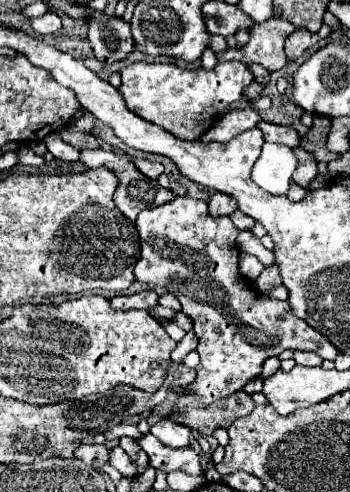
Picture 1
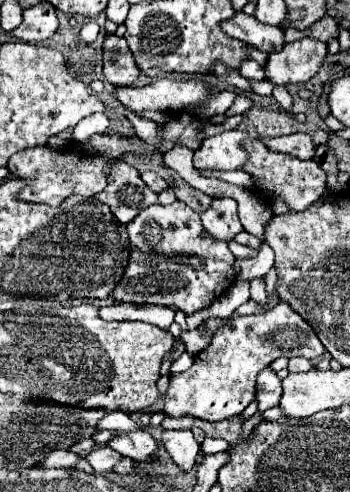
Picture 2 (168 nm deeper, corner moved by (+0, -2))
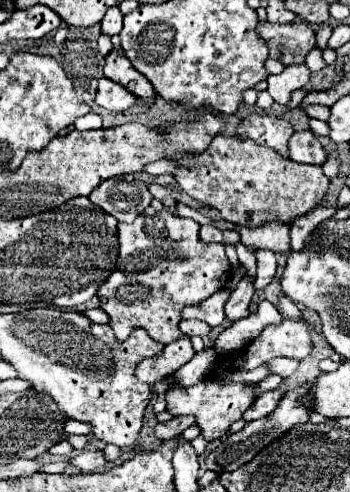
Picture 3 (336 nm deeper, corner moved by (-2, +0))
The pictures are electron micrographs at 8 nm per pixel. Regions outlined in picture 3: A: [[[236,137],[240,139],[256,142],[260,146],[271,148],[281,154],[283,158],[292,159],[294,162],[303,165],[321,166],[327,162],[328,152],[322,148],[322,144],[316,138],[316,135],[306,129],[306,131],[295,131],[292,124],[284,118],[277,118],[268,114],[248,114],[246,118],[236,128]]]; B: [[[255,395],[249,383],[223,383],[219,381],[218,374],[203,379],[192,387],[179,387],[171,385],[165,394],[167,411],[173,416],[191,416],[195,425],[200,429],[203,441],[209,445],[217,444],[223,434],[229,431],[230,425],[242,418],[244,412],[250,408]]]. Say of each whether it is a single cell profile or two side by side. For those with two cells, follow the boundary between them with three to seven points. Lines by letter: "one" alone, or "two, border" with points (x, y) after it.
A: two, border (295, 131), (288, 140), (290, 158)
B: one

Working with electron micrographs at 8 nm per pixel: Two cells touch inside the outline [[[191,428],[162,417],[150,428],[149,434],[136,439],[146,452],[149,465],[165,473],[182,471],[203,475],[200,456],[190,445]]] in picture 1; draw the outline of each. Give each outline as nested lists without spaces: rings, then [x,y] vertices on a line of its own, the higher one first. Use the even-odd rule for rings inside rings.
[[[166,416],[151,426],[150,433],[161,444],[169,448],[178,449],[189,447],[190,445],[191,428],[177,424],[177,422],[172,422],[172,420],[167,420]]]
[[[152,433],[144,434],[136,439],[146,452],[149,465],[165,473],[182,471],[193,475],[203,475],[200,467],[200,456],[191,447],[169,448],[161,444]]]

